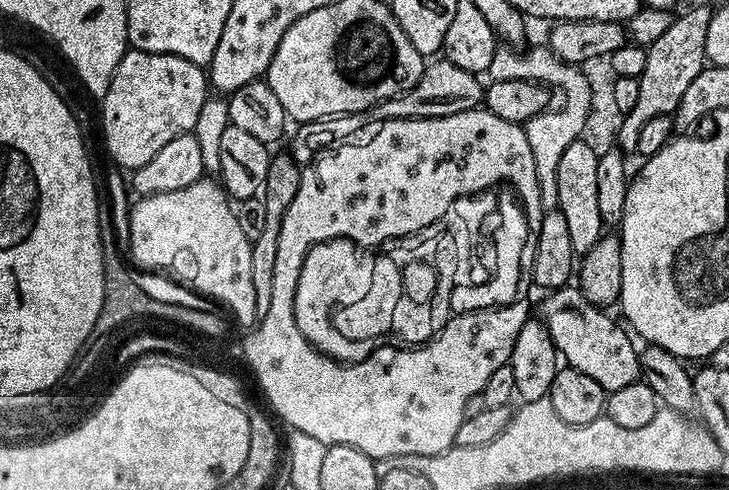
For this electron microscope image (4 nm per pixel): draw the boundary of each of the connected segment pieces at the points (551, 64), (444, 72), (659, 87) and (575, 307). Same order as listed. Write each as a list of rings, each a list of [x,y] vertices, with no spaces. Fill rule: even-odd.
[[[500,46],[497,47],[496,53],[494,54],[494,62],[490,62],[490,66],[487,70],[487,75],[491,77],[492,80],[505,80],[506,78],[518,78],[519,80],[535,80],[537,84],[542,84],[547,86],[549,89],[555,90],[557,88],[560,91],[560,105],[555,108],[555,106],[549,106],[540,112],[534,118],[530,118],[526,123],[523,124],[524,133],[526,134],[526,142],[530,142],[530,154],[534,154],[534,174],[538,174],[538,194],[540,195],[540,208],[547,210],[550,208],[557,207],[556,199],[558,198],[558,161],[562,158],[562,150],[566,150],[566,146],[570,146],[575,142],[575,140],[581,139],[581,132],[583,130],[583,124],[586,122],[587,115],[590,114],[592,110],[592,94],[591,86],[588,84],[587,79],[584,77],[581,69],[579,67],[573,66],[571,64],[565,63],[552,51],[551,48],[547,46],[538,46],[541,48],[532,48],[529,52],[518,52],[522,50],[517,50],[512,46]]]
[[[436,58],[425,67],[420,81],[409,92],[375,104],[367,112],[347,112],[345,116],[327,116],[324,120],[310,120],[299,125],[300,128],[292,136],[290,155],[297,164],[307,166],[317,156],[340,147],[341,144],[351,141],[355,132],[360,132],[368,123],[379,125],[386,120],[409,120],[411,116],[445,116],[458,114],[462,110],[477,107],[483,101],[484,88],[480,84],[481,77],[475,72],[462,70],[462,66],[454,66],[454,62],[443,58]]]
[[[696,4],[689,12],[677,15],[672,25],[659,38],[646,48],[646,67],[638,77],[638,103],[634,110],[625,115],[621,123],[621,130],[616,136],[615,143],[625,153],[635,153],[638,146],[638,134],[650,118],[659,116],[672,116],[676,107],[682,102],[682,94],[698,78],[700,71],[706,67],[708,55],[706,54],[706,30],[710,30],[710,18],[713,9],[704,4]]]
[[[576,286],[557,288],[551,294],[545,296],[548,297],[545,298],[544,305],[540,308],[541,314],[539,313],[539,315],[542,317],[543,324],[567,367],[574,370],[582,370],[582,374],[590,374],[590,378],[594,378],[594,382],[598,382],[598,386],[602,386],[605,393],[622,390],[622,386],[630,386],[641,379],[640,354],[637,345],[632,345],[633,337],[623,327],[620,329],[604,313],[607,311],[603,307],[591,304],[580,293],[579,287]]]

